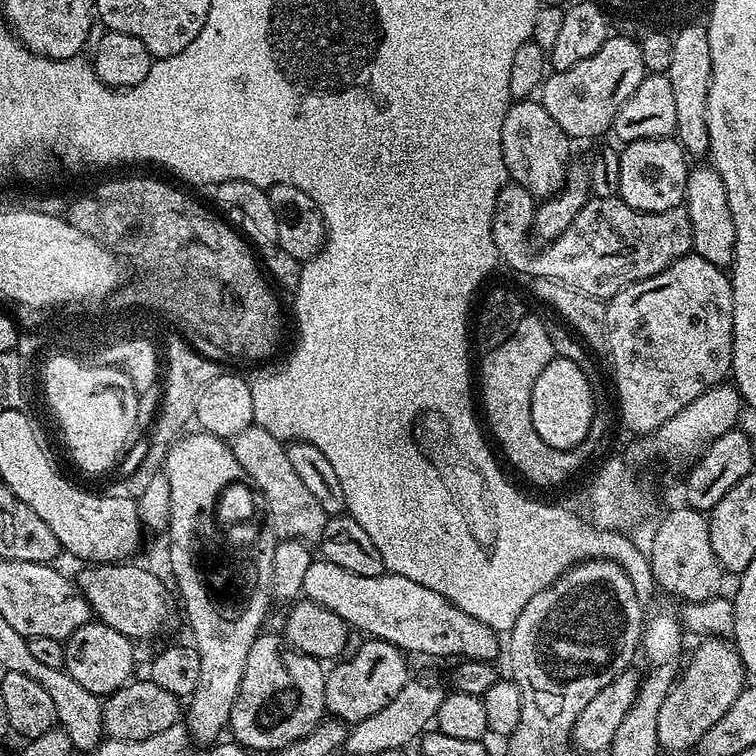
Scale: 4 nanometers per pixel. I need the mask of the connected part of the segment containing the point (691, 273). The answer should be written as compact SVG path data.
M689 254L678 258L666 270L654 274L645 280L626 286L618 294L614 294L606 304L606 326L608 327L608 352L612 356L612 376L616 379L616 396L620 399L620 420L632 432L651 434L674 418L678 410L690 406L694 398L701 396L708 388L721 383L732 371L732 335L734 334L734 302L732 301L732 282L729 273L723 268L714 266L714 262L706 262L706 258Z

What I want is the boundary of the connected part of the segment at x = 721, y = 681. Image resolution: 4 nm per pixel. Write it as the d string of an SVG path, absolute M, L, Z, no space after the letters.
M710 636L697 644L700 645L689 660L687 657L676 683L658 710L658 742L665 753L695 749L706 730L734 706L738 694L746 687L744 663L731 639Z

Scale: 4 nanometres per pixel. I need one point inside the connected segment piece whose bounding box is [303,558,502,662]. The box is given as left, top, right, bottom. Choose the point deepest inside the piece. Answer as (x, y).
(391, 608)

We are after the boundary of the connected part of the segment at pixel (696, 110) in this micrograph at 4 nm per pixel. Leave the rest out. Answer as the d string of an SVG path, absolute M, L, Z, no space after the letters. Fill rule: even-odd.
M688 22L680 33L672 36L674 58L670 58L667 70L670 87L674 89L674 106L678 113L676 119L675 139L679 140L689 157L709 155L710 134L706 128L706 98L712 67L710 66L710 38L703 23Z

